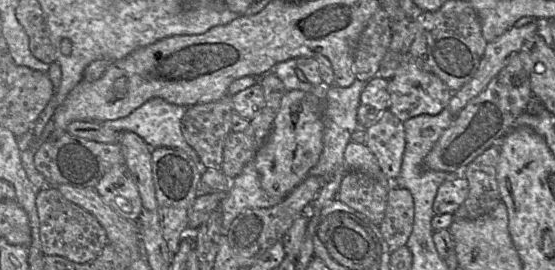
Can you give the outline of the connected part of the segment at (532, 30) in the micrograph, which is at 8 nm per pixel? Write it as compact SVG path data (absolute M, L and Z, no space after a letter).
M536 20L522 27L508 29L495 40L488 42L473 77L459 90L452 93L448 103L450 114L456 118L467 103L482 92L521 49L523 44L537 34Z

